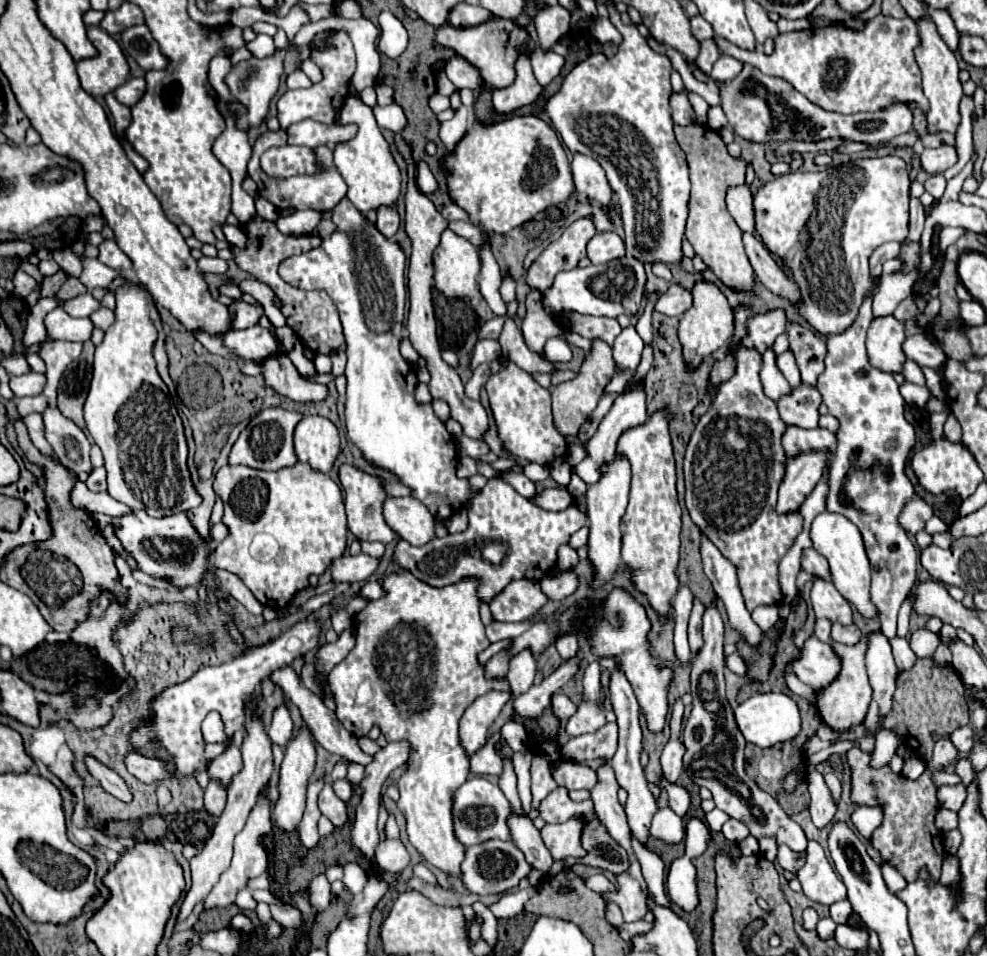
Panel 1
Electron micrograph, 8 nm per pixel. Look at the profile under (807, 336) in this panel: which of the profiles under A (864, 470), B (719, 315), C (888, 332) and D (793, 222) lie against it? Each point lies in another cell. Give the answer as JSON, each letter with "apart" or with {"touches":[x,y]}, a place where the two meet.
{"A":{"touches":[823,361]},"B":"apart","C":"apart","D":{"touches":[818,333]}}

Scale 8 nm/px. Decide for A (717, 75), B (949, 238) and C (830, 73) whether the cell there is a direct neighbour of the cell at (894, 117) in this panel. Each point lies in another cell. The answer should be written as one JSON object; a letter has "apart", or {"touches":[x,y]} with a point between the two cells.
{"A":{"touches":[734,77]},"B":"apart","C":{"touches":[816,103]}}

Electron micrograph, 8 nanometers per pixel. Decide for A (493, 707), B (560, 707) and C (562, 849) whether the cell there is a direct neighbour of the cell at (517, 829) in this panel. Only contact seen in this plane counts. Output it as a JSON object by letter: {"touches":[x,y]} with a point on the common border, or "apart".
{"A":"apart","B":"apart","C":{"touches":[545,845]}}

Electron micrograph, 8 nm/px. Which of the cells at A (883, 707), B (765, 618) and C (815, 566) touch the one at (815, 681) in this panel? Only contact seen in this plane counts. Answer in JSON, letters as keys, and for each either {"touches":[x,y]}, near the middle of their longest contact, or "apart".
{"A":"apart","B":"apart","C":"apart"}

